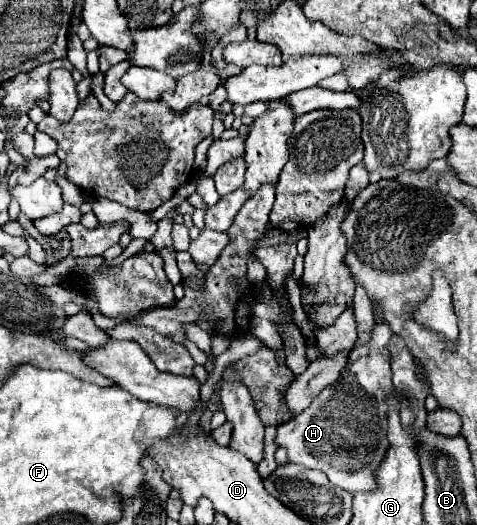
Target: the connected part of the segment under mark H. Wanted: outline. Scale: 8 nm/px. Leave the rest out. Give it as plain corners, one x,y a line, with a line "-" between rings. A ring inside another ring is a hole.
377,319
369,345
355,343
339,381
325,387
313,403
293,421
279,425
275,445
287,449
289,461
323,471
335,487
351,493
377,489
375,471
383,463
387,441
387,395
391,393
391,367
387,343
391,329

